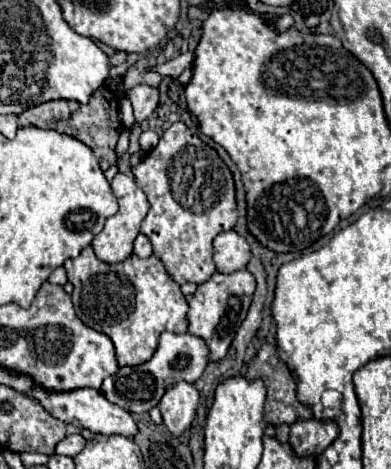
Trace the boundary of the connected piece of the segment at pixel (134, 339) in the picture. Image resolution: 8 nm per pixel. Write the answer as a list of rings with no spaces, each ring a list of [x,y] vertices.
[[[85,247],[79,257],[75,259],[67,259],[63,263],[65,271],[67,271],[67,279],[69,283],[73,285],[73,293],[71,293],[71,299],[73,299],[73,307],[75,307],[75,313],[77,317],[91,329],[99,331],[99,333],[105,333],[115,349],[117,349],[117,361],[119,365],[139,365],[139,363],[145,363],[151,359],[151,355],[155,353],[157,349],[157,343],[159,343],[159,335],[169,327],[169,331],[175,331],[175,333],[185,333],[187,331],[187,301],[183,297],[183,293],[179,291],[179,285],[175,281],[171,281],[171,277],[167,275],[163,263],[157,259],[157,257],[147,257],[147,259],[141,259],[137,255],[131,255],[129,259],[121,261],[121,263],[103,263],[95,257],[93,249],[91,247]]]

